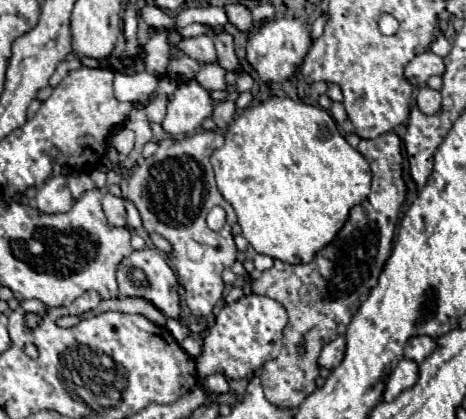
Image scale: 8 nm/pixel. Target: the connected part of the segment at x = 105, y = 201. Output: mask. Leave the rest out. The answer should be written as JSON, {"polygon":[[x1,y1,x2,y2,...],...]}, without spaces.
{"polygon":[[104,194,102,198,102,208,106,212,106,218,112,226,126,226,126,200,122,196,112,196]]}

